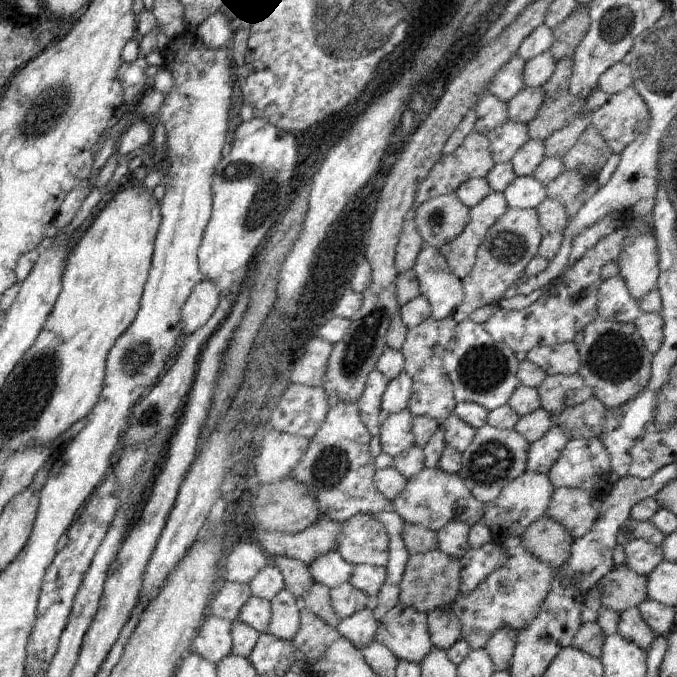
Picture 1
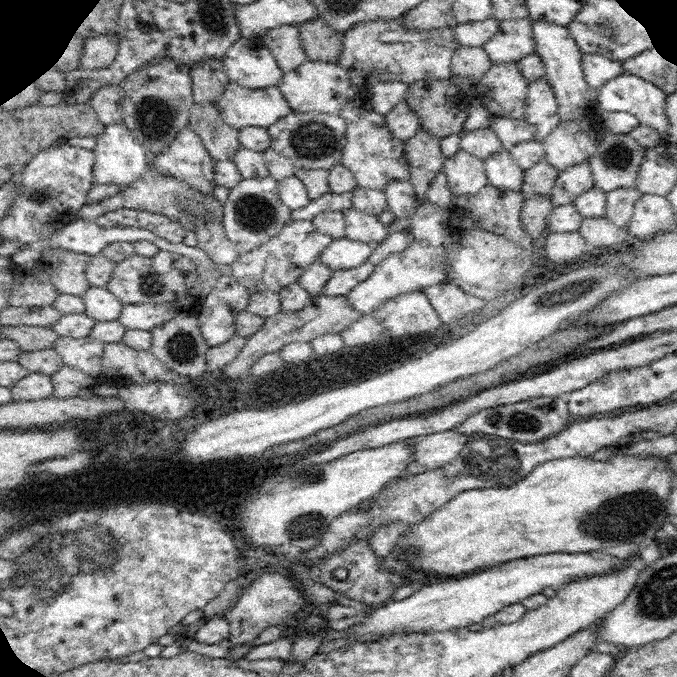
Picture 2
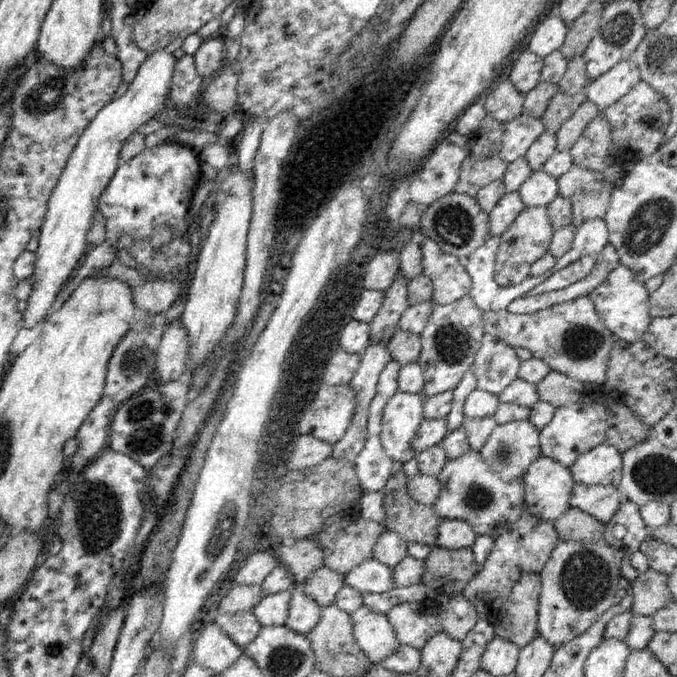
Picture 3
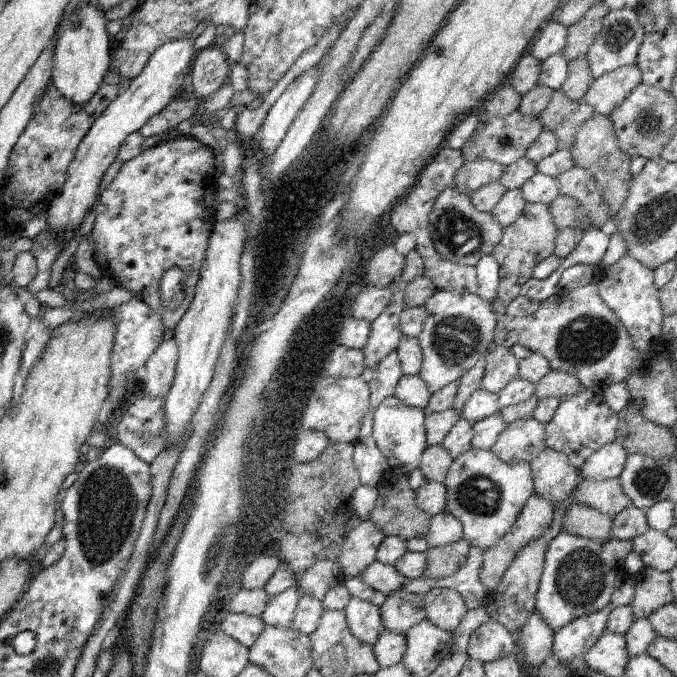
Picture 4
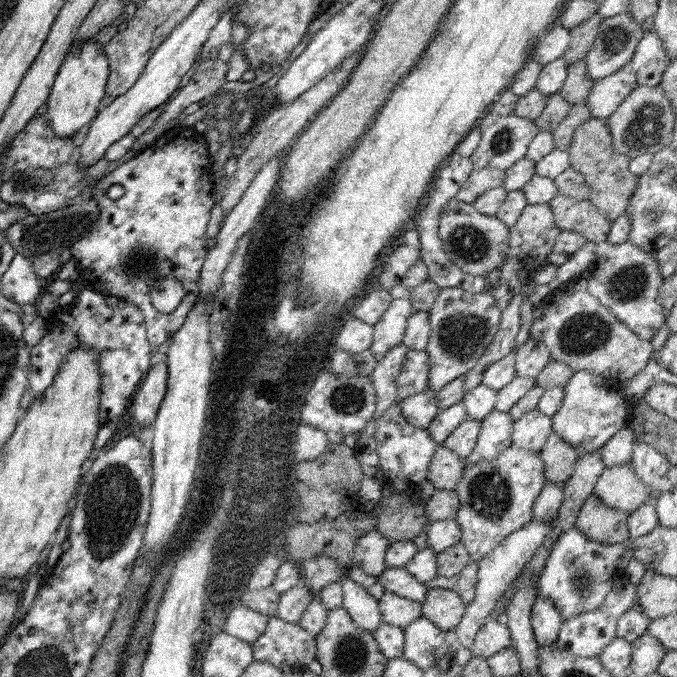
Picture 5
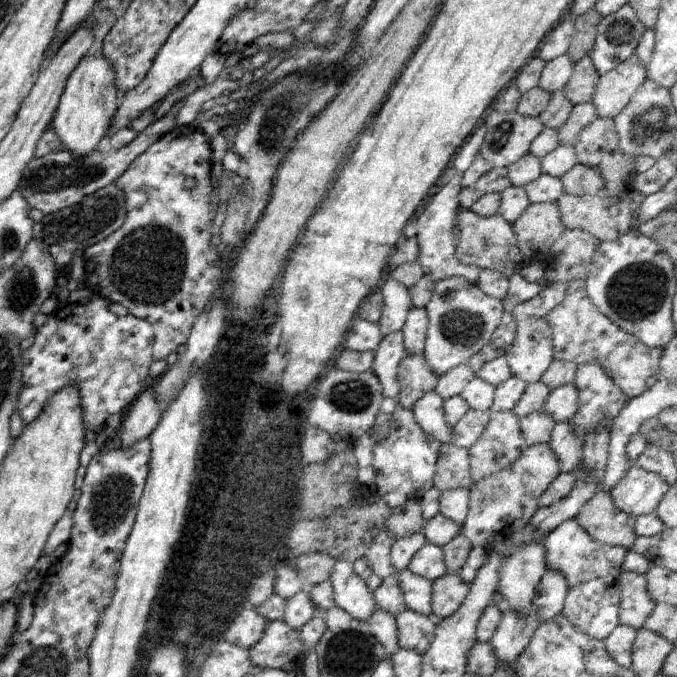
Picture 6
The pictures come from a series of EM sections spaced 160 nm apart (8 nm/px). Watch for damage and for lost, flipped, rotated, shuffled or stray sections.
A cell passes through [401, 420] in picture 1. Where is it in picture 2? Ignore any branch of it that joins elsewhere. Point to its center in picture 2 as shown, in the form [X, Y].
[370, 228]

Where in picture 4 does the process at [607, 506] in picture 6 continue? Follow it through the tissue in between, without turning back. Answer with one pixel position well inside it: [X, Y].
[582, 520]

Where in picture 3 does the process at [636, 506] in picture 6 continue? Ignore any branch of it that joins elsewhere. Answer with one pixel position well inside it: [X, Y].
[601, 501]

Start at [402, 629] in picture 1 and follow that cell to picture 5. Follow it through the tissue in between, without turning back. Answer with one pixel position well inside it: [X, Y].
[397, 611]

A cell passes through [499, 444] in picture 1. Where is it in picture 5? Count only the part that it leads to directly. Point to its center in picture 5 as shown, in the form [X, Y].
[531, 432]

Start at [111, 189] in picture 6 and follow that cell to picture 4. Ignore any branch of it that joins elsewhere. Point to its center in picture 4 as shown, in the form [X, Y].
[49, 245]

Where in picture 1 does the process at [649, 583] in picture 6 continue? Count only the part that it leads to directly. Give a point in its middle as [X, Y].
[621, 589]

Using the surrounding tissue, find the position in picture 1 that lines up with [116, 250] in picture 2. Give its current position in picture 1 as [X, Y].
[558, 241]

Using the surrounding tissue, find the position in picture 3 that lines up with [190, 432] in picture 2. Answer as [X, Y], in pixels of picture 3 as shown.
[380, 167]

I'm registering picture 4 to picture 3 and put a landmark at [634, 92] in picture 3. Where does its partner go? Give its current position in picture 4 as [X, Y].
[633, 94]

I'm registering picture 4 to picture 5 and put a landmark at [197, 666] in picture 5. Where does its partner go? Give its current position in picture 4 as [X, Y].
[195, 668]

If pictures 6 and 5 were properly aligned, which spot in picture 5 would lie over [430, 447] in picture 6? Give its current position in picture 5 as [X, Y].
[429, 453]

